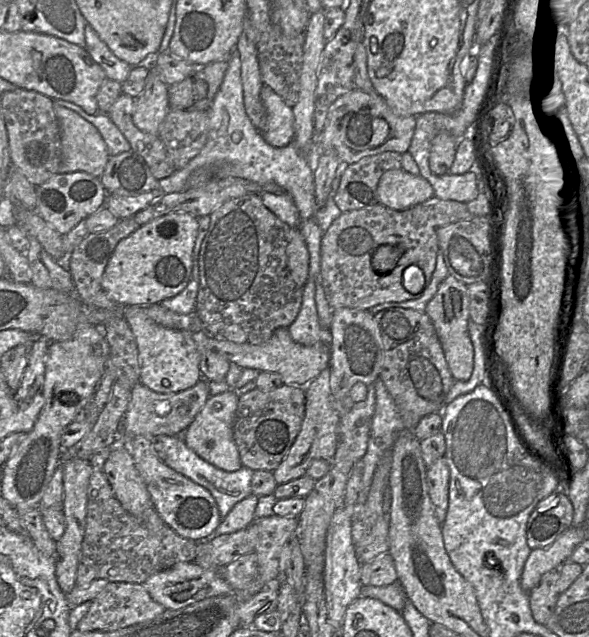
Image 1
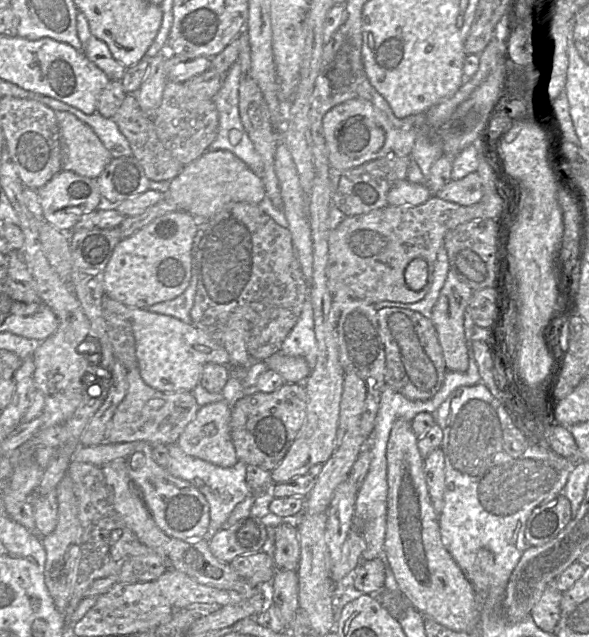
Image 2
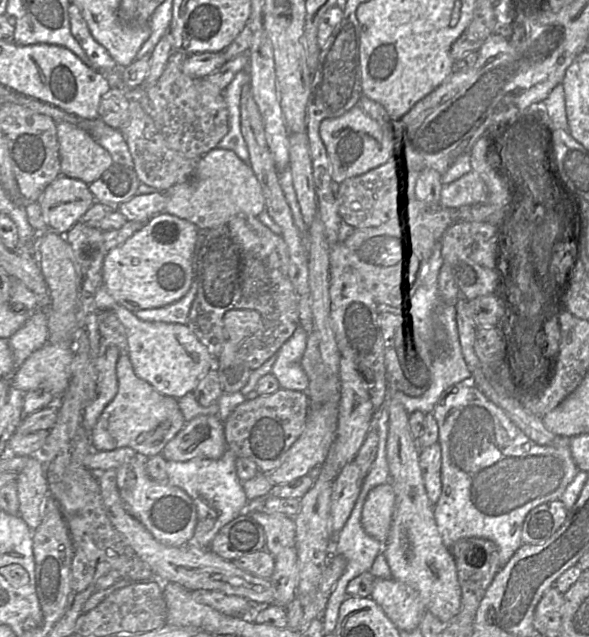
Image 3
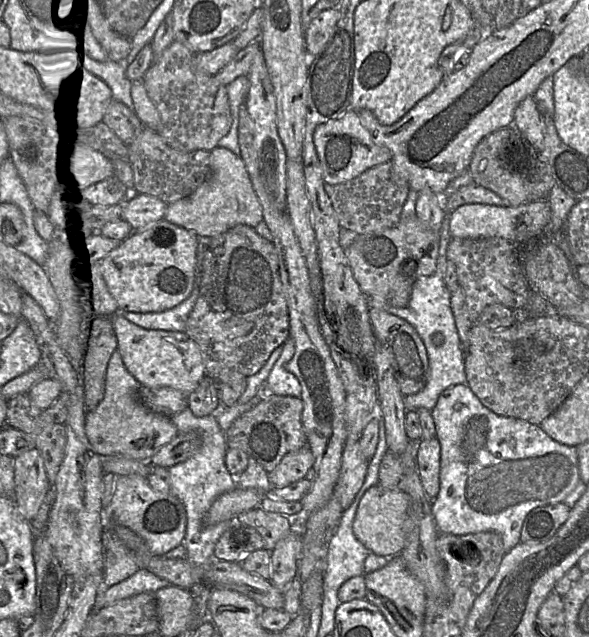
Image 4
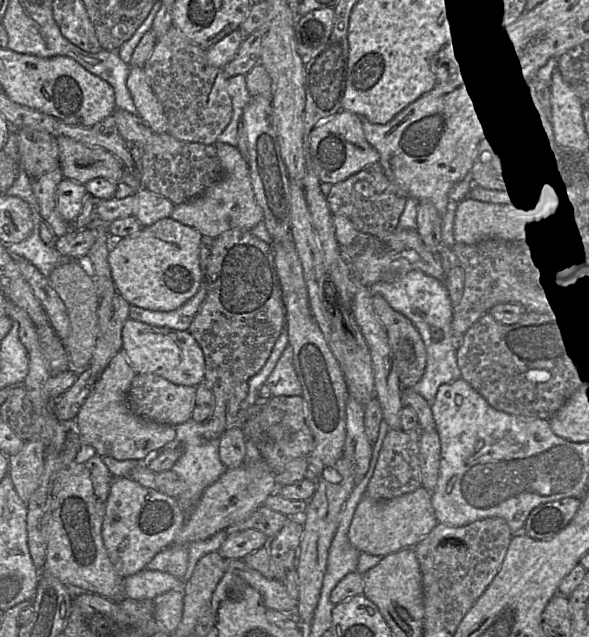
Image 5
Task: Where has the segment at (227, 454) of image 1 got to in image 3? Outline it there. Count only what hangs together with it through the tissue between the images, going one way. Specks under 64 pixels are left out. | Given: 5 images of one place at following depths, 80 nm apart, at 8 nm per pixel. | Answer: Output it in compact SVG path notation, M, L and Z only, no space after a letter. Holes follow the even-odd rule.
M217 415L196 416L186 422L161 452L167 461L189 461L194 458L217 460L228 448L224 422Z

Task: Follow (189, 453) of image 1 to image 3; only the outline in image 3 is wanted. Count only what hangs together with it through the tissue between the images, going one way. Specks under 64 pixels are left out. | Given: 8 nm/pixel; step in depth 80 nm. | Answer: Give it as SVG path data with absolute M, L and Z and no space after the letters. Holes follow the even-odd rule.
M227 448L224 455L217 459L194 458L189 461L167 461L167 474L169 484L184 490L193 500L197 509L197 523L190 545L210 549L210 545L218 532L229 522L237 518L242 512L248 509L248 498L242 486L242 481L236 473L236 455L230 448Z

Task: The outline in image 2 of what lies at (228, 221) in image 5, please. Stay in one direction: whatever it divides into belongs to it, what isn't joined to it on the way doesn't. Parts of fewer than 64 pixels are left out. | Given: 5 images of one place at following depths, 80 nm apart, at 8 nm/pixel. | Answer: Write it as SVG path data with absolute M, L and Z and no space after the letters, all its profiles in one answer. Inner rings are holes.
M217 150L206 151L196 161L183 167L180 174L171 180L165 198L175 203L179 210L209 221L228 204L247 202L259 205L265 195L261 178L242 160L230 151Z

